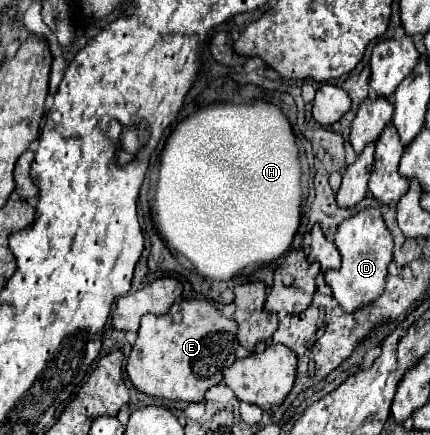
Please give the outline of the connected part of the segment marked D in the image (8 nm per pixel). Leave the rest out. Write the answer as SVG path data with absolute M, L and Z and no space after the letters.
M369 208L339 224L335 232L335 246L339 248L343 262L339 270L327 270L325 280L333 290L333 298L345 314L349 314L365 304L373 304L373 300L377 300L377 296L385 290L385 280L389 274L387 266L393 260L393 238L381 218L381 212L377 208Z

